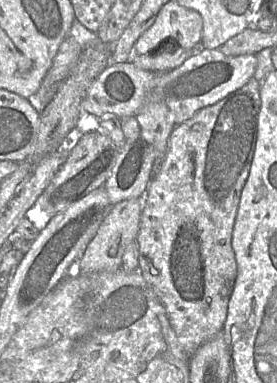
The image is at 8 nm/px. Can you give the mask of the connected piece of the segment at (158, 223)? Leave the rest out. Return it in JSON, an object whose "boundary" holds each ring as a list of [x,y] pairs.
{"boundary":[[[252,77],[234,93],[177,124],[171,133],[161,168],[153,175],[142,198],[143,209],[136,237],[139,267],[163,305],[178,342],[189,358],[200,346],[222,332],[226,320],[237,276],[232,232],[255,151],[260,87],[261,82]]]}

